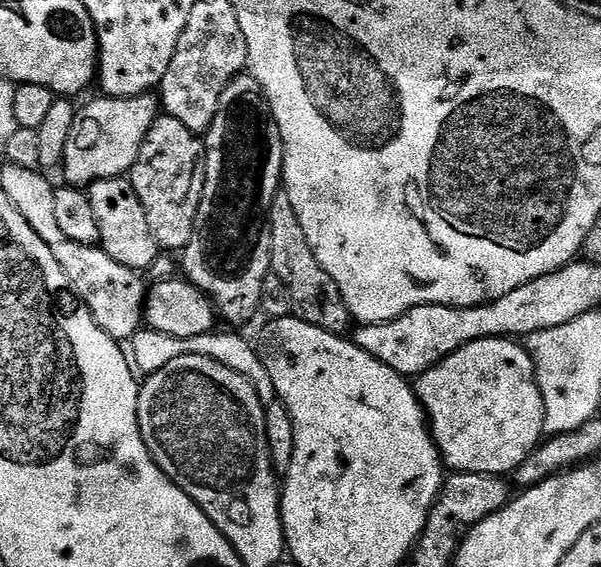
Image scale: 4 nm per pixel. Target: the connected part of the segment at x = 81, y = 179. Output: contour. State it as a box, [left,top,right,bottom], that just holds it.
[61,93,161,188]

